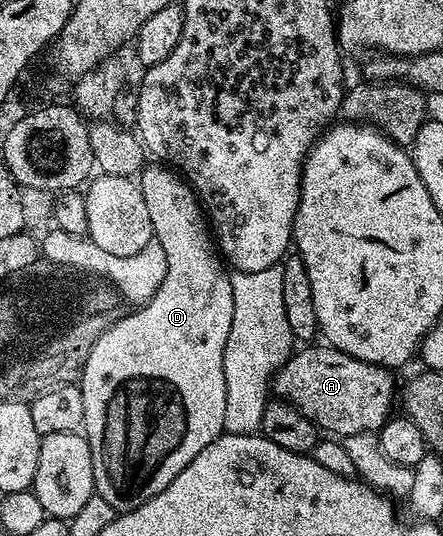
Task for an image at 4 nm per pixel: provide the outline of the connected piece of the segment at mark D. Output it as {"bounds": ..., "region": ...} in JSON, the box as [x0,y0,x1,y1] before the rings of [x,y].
{"bounds":[80,163,232,511],"region":[[[150,163],[143,168],[140,174],[140,184],[144,195],[144,204],[148,206],[148,216],[154,224],[154,236],[158,239],[167,255],[167,274],[164,275],[160,288],[151,295],[149,301],[139,304],[127,317],[115,320],[103,334],[95,341],[87,363],[83,367],[80,378],[80,388],[84,395],[84,436],[88,447],[92,451],[92,463],[96,467],[106,465],[106,489],[104,495],[108,503],[112,503],[115,511],[125,511],[140,507],[148,499],[155,497],[208,443],[222,436],[224,432],[224,343],[228,343],[228,331],[232,331],[232,283],[230,273],[216,248],[216,242],[212,236],[210,222],[203,210],[202,202],[198,200],[197,193],[173,168],[162,163]]]}

